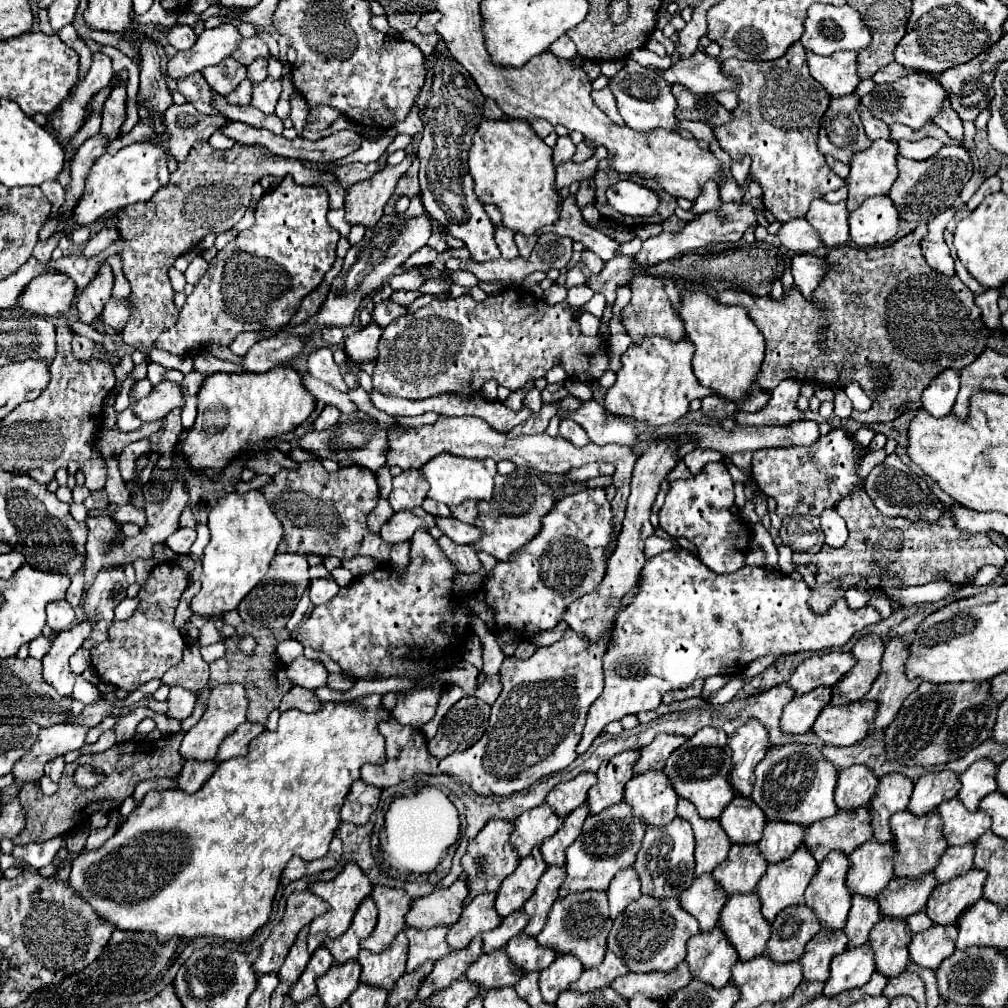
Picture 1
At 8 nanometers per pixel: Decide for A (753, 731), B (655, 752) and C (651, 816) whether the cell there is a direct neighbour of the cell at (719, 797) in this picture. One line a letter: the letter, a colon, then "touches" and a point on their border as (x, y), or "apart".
A: touches (730, 767)
B: touches (671, 753)
C: touches (670, 783)

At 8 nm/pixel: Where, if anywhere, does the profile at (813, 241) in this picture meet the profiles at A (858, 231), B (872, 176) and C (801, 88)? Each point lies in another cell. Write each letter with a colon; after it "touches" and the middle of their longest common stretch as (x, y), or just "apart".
A: apart
B: apart
C: touches (792, 220)

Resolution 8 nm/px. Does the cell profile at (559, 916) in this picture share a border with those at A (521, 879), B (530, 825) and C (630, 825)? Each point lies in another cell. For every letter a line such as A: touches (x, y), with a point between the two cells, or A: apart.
A: apart
B: apart
C: touches (582, 892)

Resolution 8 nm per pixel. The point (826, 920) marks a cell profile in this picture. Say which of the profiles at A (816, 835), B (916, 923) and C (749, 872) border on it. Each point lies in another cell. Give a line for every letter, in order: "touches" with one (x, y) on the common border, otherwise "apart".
A: touches (830, 852)
B: apart
C: apart

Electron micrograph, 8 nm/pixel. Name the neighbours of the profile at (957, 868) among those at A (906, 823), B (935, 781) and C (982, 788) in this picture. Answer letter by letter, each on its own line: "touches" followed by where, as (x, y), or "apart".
A: touches (939, 859)
B: apart
C: apart

